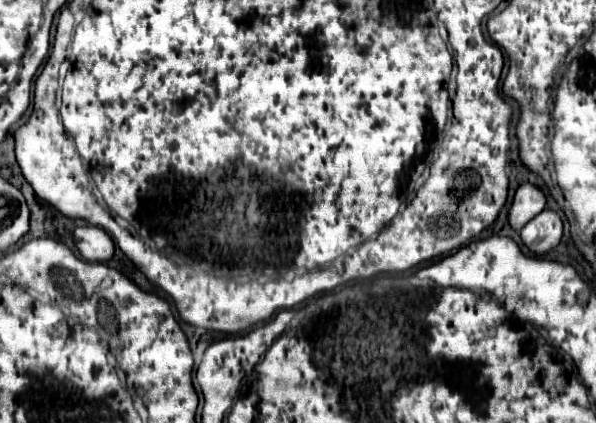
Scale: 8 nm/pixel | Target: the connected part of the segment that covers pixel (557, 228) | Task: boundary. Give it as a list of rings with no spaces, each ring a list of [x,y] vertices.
[[[544,209],[540,215],[536,215],[532,221],[524,225],[520,231],[522,243],[536,255],[548,253],[554,249],[562,239],[562,219],[556,211]]]

